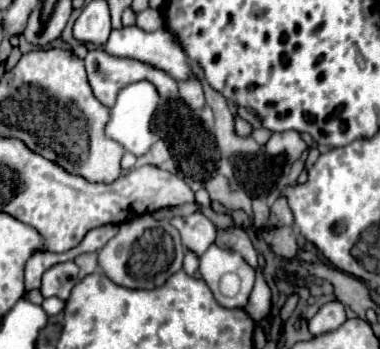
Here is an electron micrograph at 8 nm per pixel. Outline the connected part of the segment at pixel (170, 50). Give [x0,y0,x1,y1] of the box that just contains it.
[103,27,191,79]

